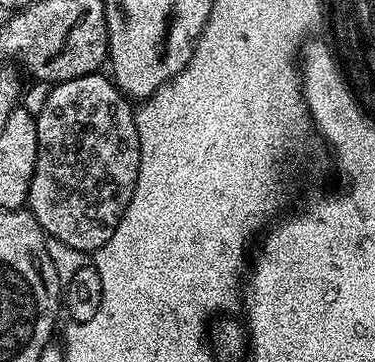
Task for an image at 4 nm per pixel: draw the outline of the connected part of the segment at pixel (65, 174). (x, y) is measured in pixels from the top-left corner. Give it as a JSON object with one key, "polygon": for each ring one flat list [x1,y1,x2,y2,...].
{"polygon":[[103,73,73,77,64,83,54,84,48,91,51,92,48,93,47,100,43,103,43,108,37,111,35,115,35,124,37,125,37,157,35,158,35,168,33,169,33,177,29,185,26,206,29,208,32,217,41,225,43,232,50,236,54,242,56,239,57,242,64,243,65,246,72,247,75,251,94,253,99,250,101,245,105,245,105,241,109,241,109,237,113,237,113,229,117,229,117,225,133,197,133,189,137,185,141,149,139,148,139,134,135,124,135,111,133,107,130,107,132,104,129,102,128,96,124,95,115,86,114,82]]}

